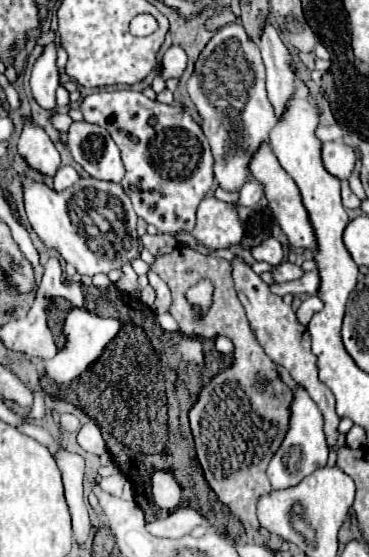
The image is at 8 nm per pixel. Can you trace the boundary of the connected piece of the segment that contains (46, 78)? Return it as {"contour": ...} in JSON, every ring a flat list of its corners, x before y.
{"contour":[[47,44,41,56,33,64,31,72,31,92,39,106,45,110,55,110,55,90,59,86,59,72,55,66,55,44]]}

